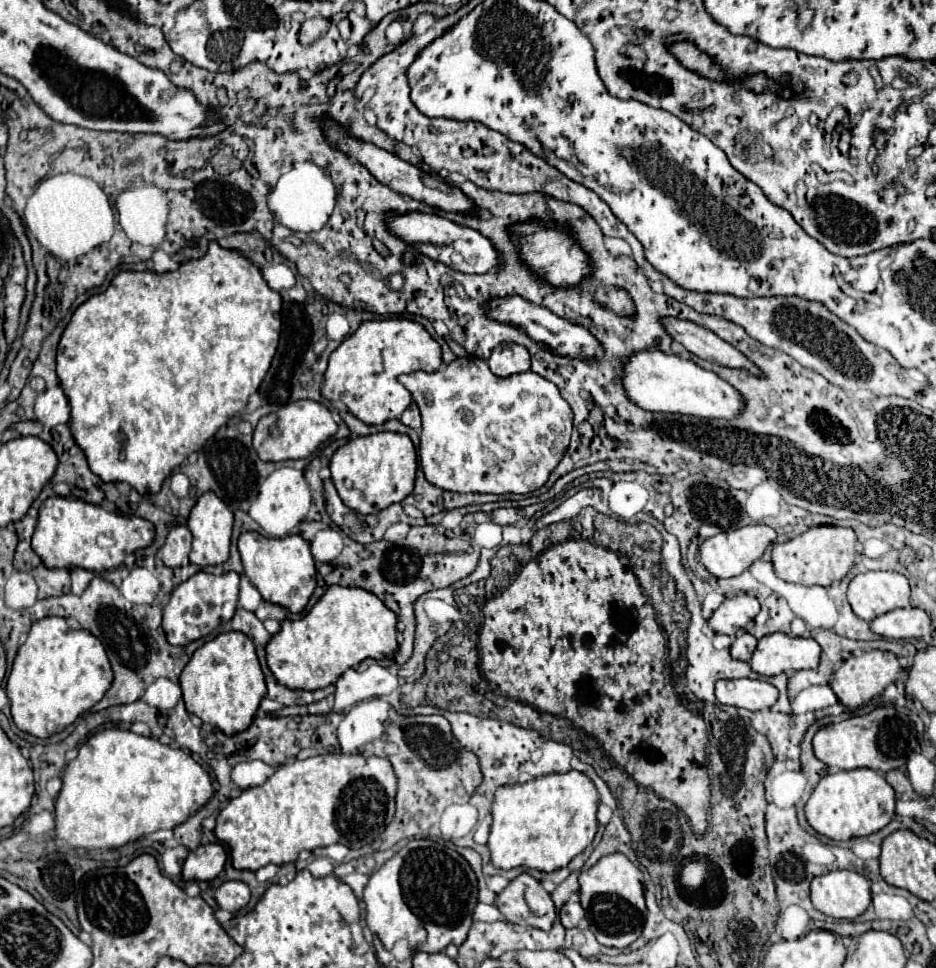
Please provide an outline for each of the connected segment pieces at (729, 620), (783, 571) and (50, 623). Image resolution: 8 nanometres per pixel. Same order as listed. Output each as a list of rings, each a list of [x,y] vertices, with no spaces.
[[[747,593],[735,595],[725,599],[719,609],[709,619],[709,627],[715,633],[723,633],[729,637],[735,637],[739,629],[743,629],[755,615],[759,613],[759,601]]]
[[[819,525],[811,527],[809,531],[797,535],[787,543],[773,545],[773,567],[777,577],[789,583],[801,585],[821,585],[829,587],[835,581],[841,581],[855,563],[855,543],[857,537],[851,527],[833,527],[833,525]]]
[[[45,617],[31,627],[25,643],[19,647],[19,653],[7,677],[5,691],[11,701],[11,717],[15,725],[23,733],[31,733],[33,737],[49,737],[69,727],[83,711],[89,711],[97,701],[101,701],[107,689],[111,687],[111,681],[113,671],[105,655],[105,649],[97,637],[93,637],[83,629],[81,631],[69,629],[63,617]]]

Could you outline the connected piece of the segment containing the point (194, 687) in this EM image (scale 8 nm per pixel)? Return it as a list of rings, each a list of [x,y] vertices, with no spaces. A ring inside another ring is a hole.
[[[237,631],[221,633],[203,647],[199,647],[191,661],[185,665],[179,685],[183,689],[183,701],[191,715],[197,715],[203,723],[223,731],[225,735],[247,729],[265,697],[265,677],[259,667],[253,641]]]

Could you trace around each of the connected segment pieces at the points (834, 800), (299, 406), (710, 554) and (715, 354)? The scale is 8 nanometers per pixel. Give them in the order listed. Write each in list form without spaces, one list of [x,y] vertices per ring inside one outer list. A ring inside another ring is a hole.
[[[853,769],[827,773],[823,781],[813,789],[805,817],[809,825],[819,833],[835,841],[849,841],[851,837],[867,837],[883,829],[895,815],[895,791],[885,777],[873,769]]]
[[[303,399],[283,407],[279,413],[263,417],[253,431],[253,449],[257,451],[261,461],[277,463],[287,459],[305,459],[335,433],[337,433],[337,423],[333,421],[329,409],[323,407],[321,403]]]
[[[747,525],[747,527],[735,529],[735,531],[725,531],[715,537],[705,539],[699,547],[699,557],[711,575],[715,575],[719,579],[729,579],[729,577],[741,575],[757,559],[761,559],[763,551],[775,541],[775,537],[777,537],[777,533],[767,525]]]
[[[665,317],[663,325],[665,325],[667,333],[677,343],[681,343],[689,353],[693,353],[705,361],[713,361],[721,367],[743,369],[743,371],[751,373],[753,377],[763,377],[761,369],[753,361],[749,361],[741,351],[737,351],[733,345],[729,345],[721,337],[717,337],[713,331],[709,331],[701,325],[695,325],[691,321],[681,321],[681,319],[673,319],[673,317]]]

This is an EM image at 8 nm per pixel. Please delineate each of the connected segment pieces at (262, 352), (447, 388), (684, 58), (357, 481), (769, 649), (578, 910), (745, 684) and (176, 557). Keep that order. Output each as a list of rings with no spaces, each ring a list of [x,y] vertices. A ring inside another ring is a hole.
[[[209,243],[209,251],[205,257],[187,261],[177,271],[171,273],[121,271],[109,283],[107,291],[93,295],[89,301],[77,307],[57,347],[57,377],[71,407],[71,419],[69,419],[71,435],[85,453],[85,457],[89,457],[91,471],[101,481],[107,483],[127,483],[139,493],[159,493],[169,473],[175,467],[179,467],[189,457],[189,453],[199,451],[205,445],[205,441],[215,435],[219,427],[223,427],[235,413],[239,413],[247,405],[249,395],[253,395],[259,389],[277,349],[279,329],[281,329],[279,311],[281,311],[281,295],[269,289],[261,271],[253,263],[249,263],[241,253],[223,249],[217,243]]]
[[[463,357],[463,359],[455,359],[449,365],[441,367],[435,373],[409,373],[399,377],[399,381],[409,389],[413,401],[417,403],[419,411],[421,411],[421,419],[423,419],[423,431],[421,431],[421,443],[419,443],[419,463],[421,469],[427,477],[427,481],[431,481],[431,485],[439,487],[439,489],[447,489],[447,491],[457,491],[457,493],[493,493],[493,495],[503,495],[503,493],[515,493],[515,495],[525,495],[531,491],[537,491],[545,485],[545,481],[549,479],[551,471],[559,465],[559,461],[563,459],[567,447],[569,447],[569,437],[571,437],[571,429],[573,429],[573,411],[567,405],[567,401],[559,395],[559,389],[539,377],[533,371],[525,371],[525,373],[517,373],[511,377],[495,377],[487,365],[485,359],[479,357]]]
[[[687,41],[675,43],[675,45],[671,45],[669,51],[681,61],[683,67],[687,67],[691,71],[697,71],[701,77],[725,81],[725,73],[717,65],[713,65],[711,59],[705,53],[701,53],[693,43],[687,43]]]
[[[373,433],[357,437],[339,447],[329,461],[331,479],[343,503],[355,513],[379,513],[381,509],[401,503],[413,493],[413,481],[417,471],[417,453],[407,435],[399,433]]]
[[[773,633],[757,643],[751,659],[751,669],[765,677],[787,671],[815,669],[819,665],[819,655],[821,647],[813,639]]]
[[[575,901],[565,903],[565,905],[561,907],[561,911],[559,911],[559,919],[561,919],[561,923],[563,923],[565,929],[577,927],[579,921],[583,919],[583,915],[585,915],[585,913],[583,913],[581,903],[575,903]]]
[[[733,679],[733,681],[717,681],[715,697],[721,705],[735,705],[749,711],[759,711],[771,707],[779,697],[779,691],[767,681]]]
[[[177,525],[167,535],[167,541],[157,551],[157,557],[165,563],[165,567],[183,567],[189,565],[189,551],[191,551],[191,531],[185,525]]]

